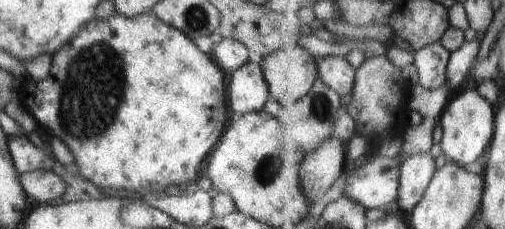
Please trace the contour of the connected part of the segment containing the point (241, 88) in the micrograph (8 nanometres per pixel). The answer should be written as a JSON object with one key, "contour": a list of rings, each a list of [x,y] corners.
{"contour":[[[255,59],[231,72],[230,78],[229,107],[234,113],[243,115],[251,111],[261,111],[270,98],[270,93],[261,67]]]}

